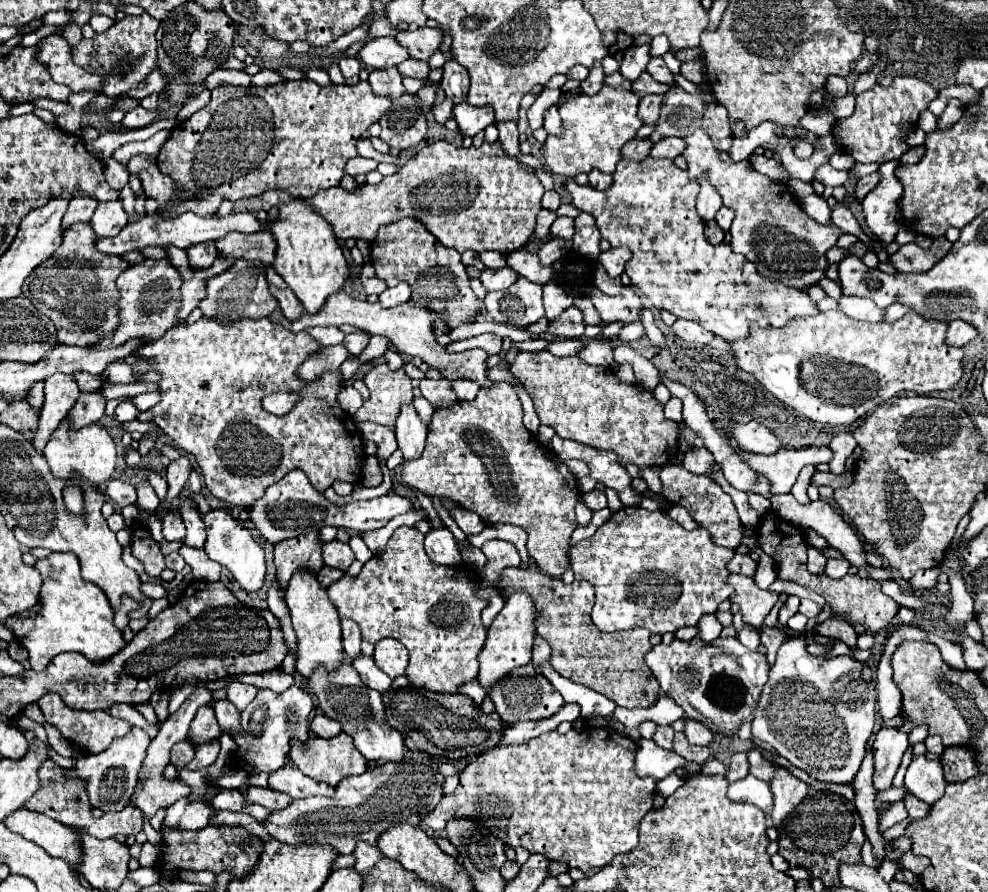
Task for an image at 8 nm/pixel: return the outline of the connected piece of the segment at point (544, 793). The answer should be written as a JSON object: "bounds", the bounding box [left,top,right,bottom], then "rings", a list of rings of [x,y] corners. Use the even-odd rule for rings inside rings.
{"bounds":[421,728,655,872],"rings":[[[591,728],[583,732],[569,730],[567,734],[551,730],[525,744],[487,750],[467,764],[457,790],[445,794],[445,798],[421,818],[421,826],[441,832],[445,822],[453,816],[481,818],[483,826],[493,830],[507,846],[523,846],[531,854],[543,854],[547,860],[557,860],[583,872],[601,870],[617,854],[627,854],[637,846],[639,824],[653,808],[655,782],[653,778],[637,778],[637,774],[633,774],[635,748],[633,740],[613,728]]]}

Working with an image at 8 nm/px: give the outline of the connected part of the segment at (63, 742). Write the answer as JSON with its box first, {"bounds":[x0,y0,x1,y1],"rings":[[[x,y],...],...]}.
{"bounds":[43,722,74,758],"rings":[[[46,722],[43,727],[46,730],[48,742],[59,755],[67,758],[74,757],[73,748],[70,745],[70,742],[67,741],[59,732],[59,730],[53,725]]]}

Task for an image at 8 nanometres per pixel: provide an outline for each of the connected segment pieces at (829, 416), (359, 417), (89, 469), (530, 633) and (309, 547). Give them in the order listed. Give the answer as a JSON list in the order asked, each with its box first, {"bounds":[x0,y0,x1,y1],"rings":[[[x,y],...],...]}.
[{"bounds":[729,310,963,426],"rings":[[[827,310],[807,318],[793,318],[783,328],[761,328],[753,322],[749,336],[733,340],[729,346],[741,370],[753,374],[763,388],[767,388],[783,404],[795,408],[801,416],[831,426],[849,426],[867,412],[871,414],[877,406],[885,404],[899,392],[911,390],[915,394],[929,394],[935,390],[953,388],[963,374],[963,348],[945,346],[945,332],[945,322],[925,320],[913,310],[893,324],[887,320],[851,320],[839,310]]]},{"bounds":[353,364,413,428],"rings":[[[377,364],[365,374],[365,384],[371,392],[369,400],[353,414],[353,422],[375,422],[395,428],[395,420],[403,404],[413,402],[413,380],[405,374],[403,366],[391,370],[387,364]]]},{"bounds":[45,420,117,514],"rings":[[[63,420],[61,426],[53,432],[51,440],[45,446],[45,460],[47,460],[53,476],[67,482],[63,488],[63,500],[65,500],[67,510],[73,514],[83,514],[85,502],[83,502],[81,480],[85,480],[93,488],[99,488],[99,484],[107,482],[115,472],[117,450],[115,450],[113,438],[109,436],[109,432],[101,424],[89,424],[77,432],[69,432],[67,422]]]},{"bounds":[477,594,537,694],"rings":[[[513,594],[505,600],[503,610],[497,614],[493,624],[487,630],[487,640],[483,650],[479,652],[479,674],[477,682],[485,692],[489,694],[491,688],[513,668],[525,666],[531,662],[531,646],[533,646],[533,636],[535,636],[535,620],[537,612],[527,594]]]},{"bounds":[275,532,323,590],"rings":[[[317,532],[299,534],[297,538],[275,544],[275,568],[277,568],[277,584],[281,590],[287,588],[291,576],[299,568],[311,568],[313,574],[319,574],[323,562]]]}]

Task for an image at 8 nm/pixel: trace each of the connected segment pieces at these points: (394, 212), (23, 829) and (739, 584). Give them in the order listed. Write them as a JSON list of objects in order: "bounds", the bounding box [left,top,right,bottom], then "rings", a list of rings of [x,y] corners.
[{"bounds":[309,140,545,254],"rings":[[[433,140],[425,148],[421,148],[413,158],[409,158],[399,170],[391,176],[385,176],[379,184],[359,184],[353,192],[343,190],[341,186],[323,190],[321,194],[309,198],[311,206],[323,214],[323,218],[333,226],[333,232],[339,240],[355,238],[373,242],[379,226],[397,222],[401,218],[415,218],[425,222],[427,230],[449,248],[457,252],[465,252],[467,248],[475,252],[497,250],[501,254],[509,254],[525,246],[529,236],[535,230],[535,220],[541,210],[541,198],[545,194],[543,184],[539,182],[535,170],[525,166],[515,156],[509,156],[503,150],[503,144],[497,140],[493,144],[483,142],[479,148],[457,148],[445,140]]]},{"bounds":[3,808,81,870],"rings":[[[17,808],[15,812],[11,812],[3,820],[3,824],[9,826],[9,830],[35,842],[51,856],[63,858],[73,870],[77,870],[77,864],[81,860],[81,842],[73,828],[67,828],[41,812],[25,808]]]},{"bounds":[727,574,779,628],"rings":[[[731,574],[727,578],[727,582],[735,588],[735,592],[733,592],[733,596],[729,600],[739,604],[741,614],[743,614],[743,622],[761,628],[763,618],[775,606],[775,602],[779,600],[779,594],[769,592],[769,590],[761,590],[753,582],[753,578],[741,576],[741,574]]]}]

